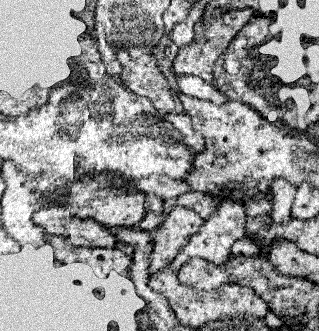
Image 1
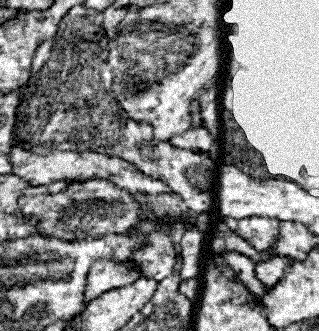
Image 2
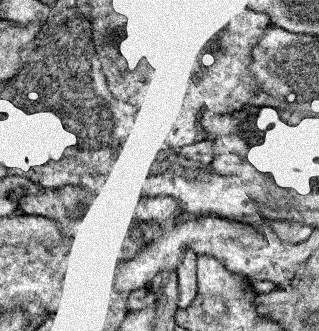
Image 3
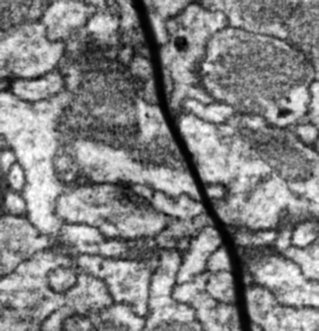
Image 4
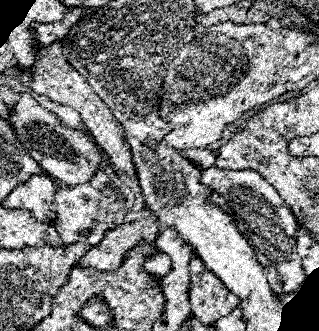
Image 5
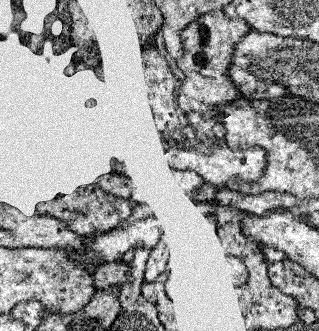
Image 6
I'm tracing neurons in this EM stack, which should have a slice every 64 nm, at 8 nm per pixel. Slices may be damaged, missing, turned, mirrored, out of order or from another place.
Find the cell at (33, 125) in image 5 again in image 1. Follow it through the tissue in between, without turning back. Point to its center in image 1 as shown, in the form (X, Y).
(113, 202)

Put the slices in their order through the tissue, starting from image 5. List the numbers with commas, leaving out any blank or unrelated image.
5, 2, 3, 6, 4, 1

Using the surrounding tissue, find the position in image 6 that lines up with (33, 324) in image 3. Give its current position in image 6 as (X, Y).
(32, 327)

